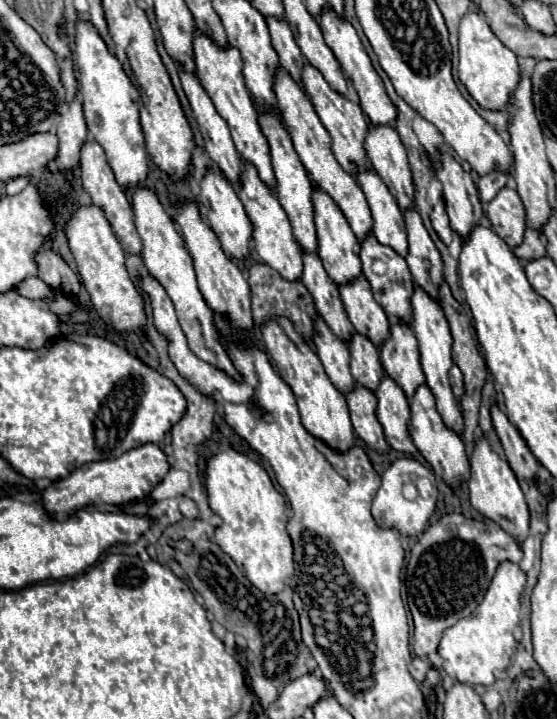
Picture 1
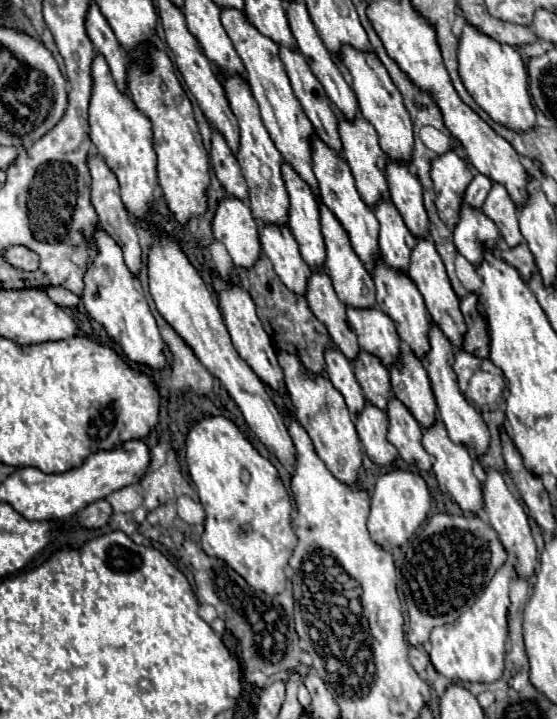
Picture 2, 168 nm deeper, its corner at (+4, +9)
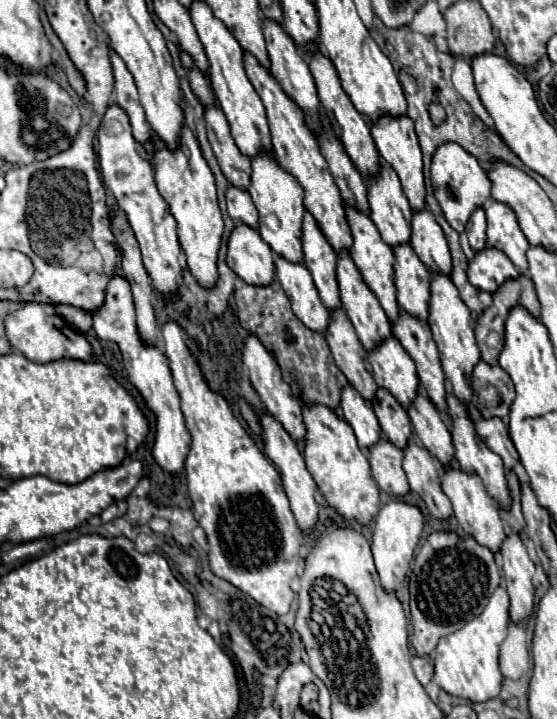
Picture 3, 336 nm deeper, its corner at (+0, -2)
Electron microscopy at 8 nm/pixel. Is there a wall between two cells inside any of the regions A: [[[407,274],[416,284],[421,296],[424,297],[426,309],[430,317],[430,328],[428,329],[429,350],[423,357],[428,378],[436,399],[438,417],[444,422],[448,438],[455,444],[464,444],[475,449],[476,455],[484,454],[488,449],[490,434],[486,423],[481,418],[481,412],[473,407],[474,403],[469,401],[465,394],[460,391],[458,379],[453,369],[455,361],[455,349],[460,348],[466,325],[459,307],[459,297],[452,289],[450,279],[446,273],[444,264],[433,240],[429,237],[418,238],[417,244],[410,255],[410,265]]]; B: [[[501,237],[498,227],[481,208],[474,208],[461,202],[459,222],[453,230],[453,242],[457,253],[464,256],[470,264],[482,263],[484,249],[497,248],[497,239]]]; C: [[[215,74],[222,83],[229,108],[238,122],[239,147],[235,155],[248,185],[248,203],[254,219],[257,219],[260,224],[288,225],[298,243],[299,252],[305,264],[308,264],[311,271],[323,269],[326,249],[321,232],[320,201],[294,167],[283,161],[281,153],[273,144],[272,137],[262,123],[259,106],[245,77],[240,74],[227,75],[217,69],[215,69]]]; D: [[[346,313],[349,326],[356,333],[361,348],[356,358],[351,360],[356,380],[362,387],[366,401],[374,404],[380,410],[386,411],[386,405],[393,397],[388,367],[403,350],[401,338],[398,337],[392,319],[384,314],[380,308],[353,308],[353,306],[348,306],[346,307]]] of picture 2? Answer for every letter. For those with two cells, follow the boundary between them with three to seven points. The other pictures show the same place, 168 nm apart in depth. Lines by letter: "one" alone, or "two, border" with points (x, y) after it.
A: two, border (430, 320), (439, 327), (456, 347)
B: one
C: two, border (283, 161), (280, 165), (280, 173), (289, 201), (287, 224)
D: two, border (361, 349), (363, 348), (373, 353), (387, 367)

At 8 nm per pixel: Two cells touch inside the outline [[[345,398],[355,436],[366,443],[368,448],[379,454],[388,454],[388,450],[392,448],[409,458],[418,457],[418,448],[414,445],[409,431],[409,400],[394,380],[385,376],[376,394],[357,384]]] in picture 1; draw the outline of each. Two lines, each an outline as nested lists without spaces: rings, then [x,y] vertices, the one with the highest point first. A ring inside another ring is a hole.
[[[385,376],[376,392],[376,416],[382,424],[385,439],[390,448],[407,455],[418,457],[418,448],[413,443],[409,431],[410,406],[404,391]]]
[[[357,384],[345,398],[355,436],[366,443],[372,451],[388,454],[390,446],[385,439],[382,424],[376,416],[376,394]]]

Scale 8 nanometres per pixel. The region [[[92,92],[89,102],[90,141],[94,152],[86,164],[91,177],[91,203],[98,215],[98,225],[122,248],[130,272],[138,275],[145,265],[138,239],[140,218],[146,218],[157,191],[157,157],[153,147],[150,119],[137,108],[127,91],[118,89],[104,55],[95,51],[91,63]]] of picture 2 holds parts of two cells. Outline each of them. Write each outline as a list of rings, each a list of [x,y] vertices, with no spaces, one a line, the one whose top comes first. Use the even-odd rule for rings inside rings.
[[[95,51],[91,63],[92,92],[89,102],[90,141],[95,152],[104,156],[108,168],[114,172],[121,200],[135,222],[142,222],[151,209],[157,191],[157,157],[153,147],[150,119],[137,108],[127,91],[118,89],[104,55]]]
[[[94,151],[87,156],[86,164],[88,165],[88,171],[91,177],[91,203],[98,215],[98,225],[101,230],[106,231],[108,235],[114,239],[114,242],[122,248],[126,266],[128,266],[130,272],[133,272],[134,275],[137,276],[141,267],[145,265],[141,259],[142,250],[137,232],[140,224],[134,221],[131,214],[128,213],[128,210],[124,207],[121,200],[119,182],[114,172],[112,172],[105,163],[104,156]]]

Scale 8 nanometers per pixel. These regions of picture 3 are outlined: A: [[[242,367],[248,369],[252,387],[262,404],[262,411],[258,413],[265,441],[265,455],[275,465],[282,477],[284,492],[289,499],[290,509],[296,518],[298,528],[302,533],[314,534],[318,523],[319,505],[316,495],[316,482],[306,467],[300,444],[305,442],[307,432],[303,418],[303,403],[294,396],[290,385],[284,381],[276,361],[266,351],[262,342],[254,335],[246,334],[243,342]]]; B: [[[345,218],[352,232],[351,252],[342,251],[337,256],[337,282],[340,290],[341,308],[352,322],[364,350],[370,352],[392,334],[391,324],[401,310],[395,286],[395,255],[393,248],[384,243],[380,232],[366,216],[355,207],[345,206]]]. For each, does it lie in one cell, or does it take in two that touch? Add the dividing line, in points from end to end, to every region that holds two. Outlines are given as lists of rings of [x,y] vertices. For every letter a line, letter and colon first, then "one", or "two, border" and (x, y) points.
A: two, border (262, 411), (266, 411), (295, 441), (300, 443)
B: two, border (349, 252), (348, 254), (361, 279), (379, 302), (390, 324)

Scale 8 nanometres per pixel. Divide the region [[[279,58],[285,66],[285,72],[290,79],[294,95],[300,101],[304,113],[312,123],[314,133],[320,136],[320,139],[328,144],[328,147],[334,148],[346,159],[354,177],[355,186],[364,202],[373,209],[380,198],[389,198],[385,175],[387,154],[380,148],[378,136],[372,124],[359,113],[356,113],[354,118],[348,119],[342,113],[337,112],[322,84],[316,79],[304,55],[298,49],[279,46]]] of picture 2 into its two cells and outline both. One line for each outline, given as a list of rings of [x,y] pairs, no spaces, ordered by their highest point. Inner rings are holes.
[[[279,46],[279,58],[285,66],[285,72],[288,79],[290,79],[290,85],[292,85],[294,95],[296,95],[296,98],[300,101],[304,113],[306,113],[306,116],[308,116],[308,119],[312,123],[314,133],[320,136],[320,139],[328,144],[328,147],[334,148],[334,150],[340,152],[340,155],[343,155],[340,135],[338,132],[338,112],[332,101],[330,101],[329,96],[322,87],[322,84],[320,84],[319,80],[316,79],[314,73],[312,73],[304,55],[299,52],[298,49]]]
[[[338,112],[337,117],[343,158],[348,162],[358,193],[362,196],[364,202],[373,209],[380,198],[389,198],[385,175],[387,154],[379,146],[375,128],[359,113],[356,113],[354,118],[348,119]]]

